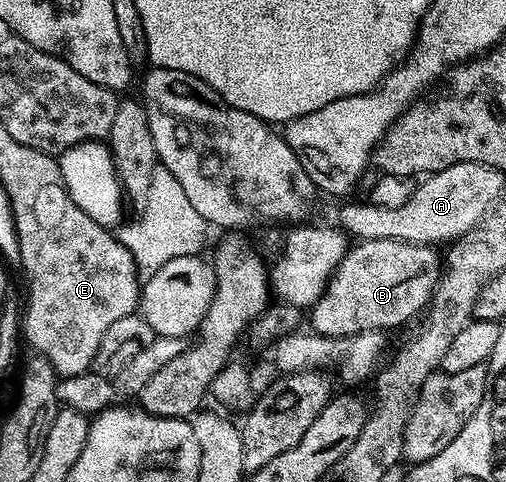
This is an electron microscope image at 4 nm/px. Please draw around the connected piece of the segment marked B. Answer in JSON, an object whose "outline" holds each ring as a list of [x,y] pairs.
{"outline":[[[358,240],[347,251],[326,283],[322,296],[309,309],[309,327],[320,336],[352,336],[356,332],[380,332],[406,324],[425,309],[440,279],[440,256],[433,247],[403,240]]]}

